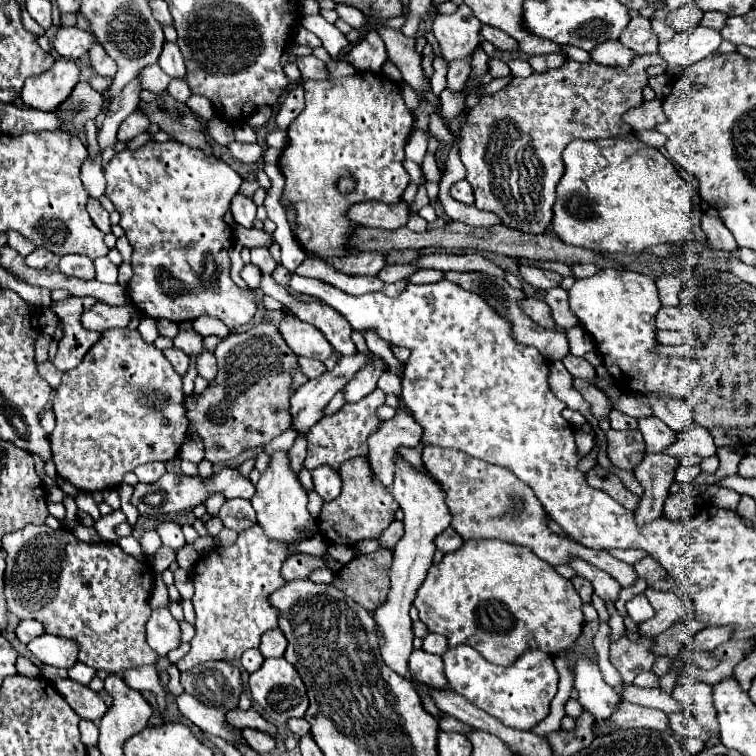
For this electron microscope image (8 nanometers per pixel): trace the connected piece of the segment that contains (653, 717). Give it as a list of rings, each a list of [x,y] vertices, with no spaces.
[[[622,702],[618,712],[614,712],[614,728],[616,730],[650,728],[650,730],[660,730],[660,732],[670,730],[668,716],[664,712],[654,710],[654,708],[642,708],[630,702]]]

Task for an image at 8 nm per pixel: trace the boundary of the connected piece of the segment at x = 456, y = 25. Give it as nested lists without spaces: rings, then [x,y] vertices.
[[[466,4],[458,6],[454,14],[442,16],[438,14],[432,26],[432,32],[440,44],[442,56],[450,60],[462,60],[468,58],[474,48],[480,44],[480,26],[478,18]]]

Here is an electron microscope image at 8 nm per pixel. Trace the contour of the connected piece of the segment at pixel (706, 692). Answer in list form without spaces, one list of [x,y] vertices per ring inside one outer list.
[[[676,682],[672,696],[692,714],[702,726],[710,728],[712,738],[706,746],[714,746],[718,742],[718,722],[716,722],[716,708],[712,698],[712,688],[704,682]]]

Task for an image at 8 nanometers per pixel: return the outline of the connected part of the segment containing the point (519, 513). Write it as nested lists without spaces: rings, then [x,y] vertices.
[[[426,446],[422,452],[422,460],[426,470],[442,484],[446,490],[446,506],[452,514],[452,528],[464,540],[482,540],[482,538],[496,538],[508,544],[528,546],[532,552],[546,560],[552,566],[566,564],[570,556],[582,556],[582,560],[594,564],[596,568],[608,572],[618,580],[622,588],[634,586],[638,574],[634,568],[604,550],[584,548],[582,544],[574,544],[562,536],[556,536],[546,526],[546,512],[542,504],[536,500],[534,492],[526,488],[512,472],[504,468],[496,468],[494,464],[486,464],[478,458],[472,458],[454,448],[440,448],[440,446]]]

